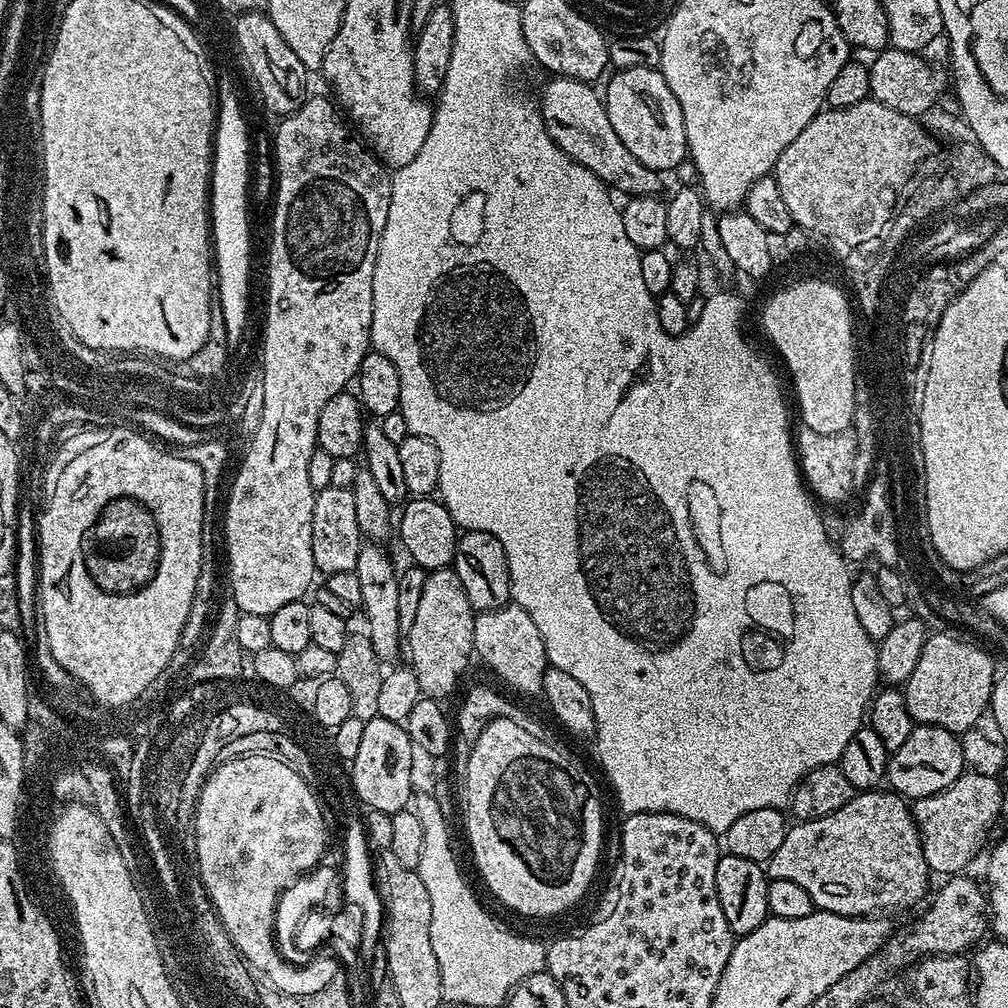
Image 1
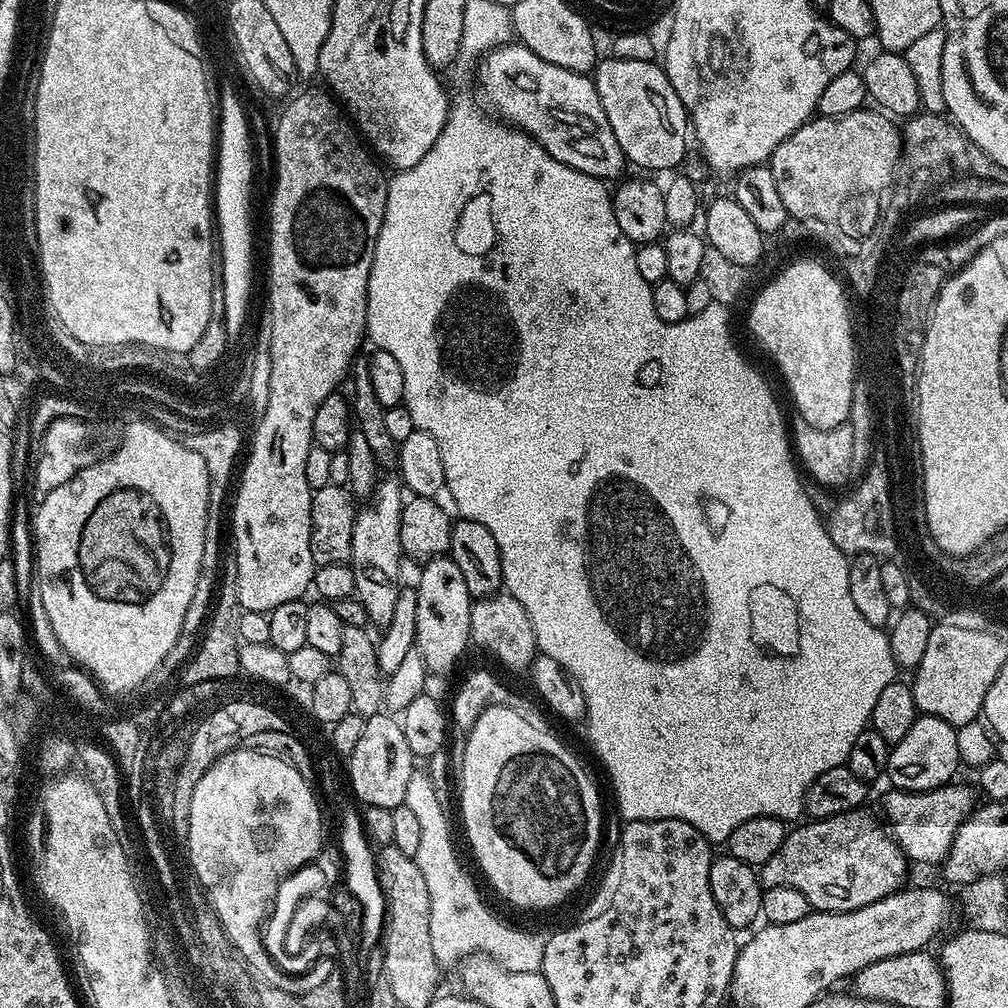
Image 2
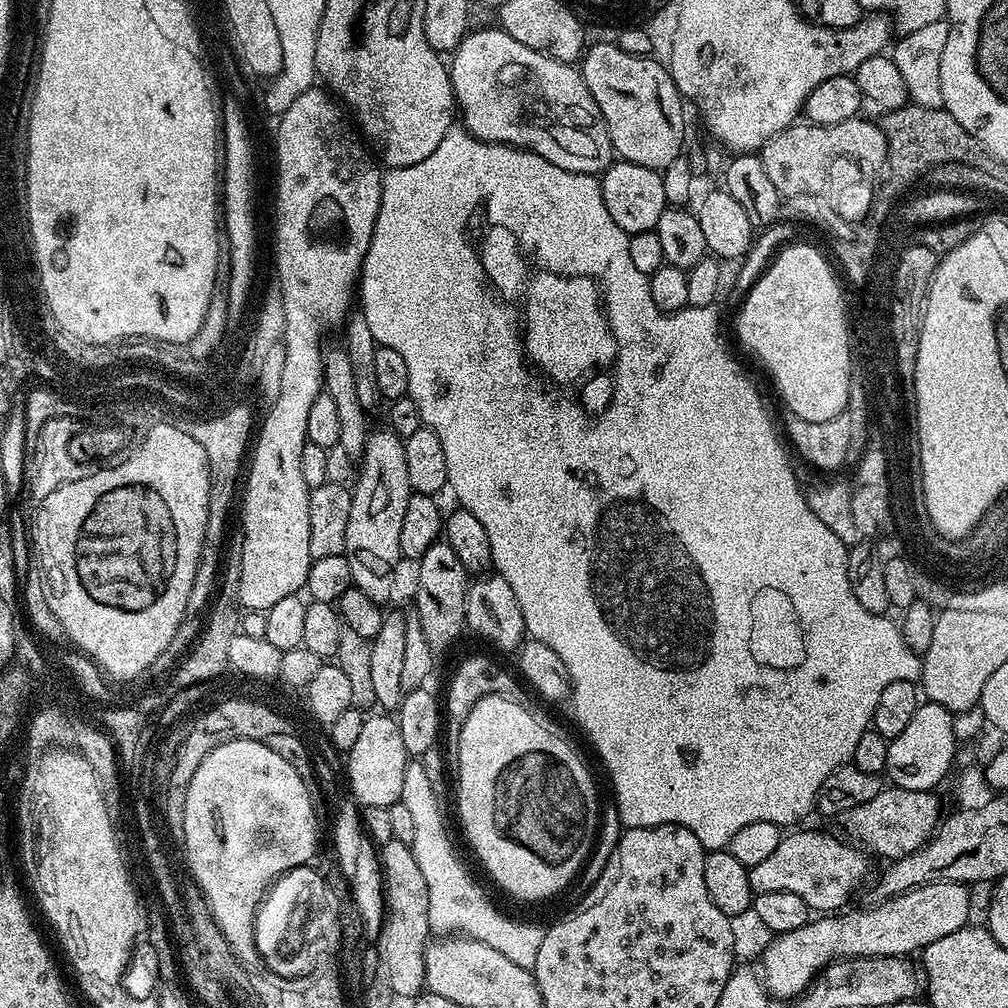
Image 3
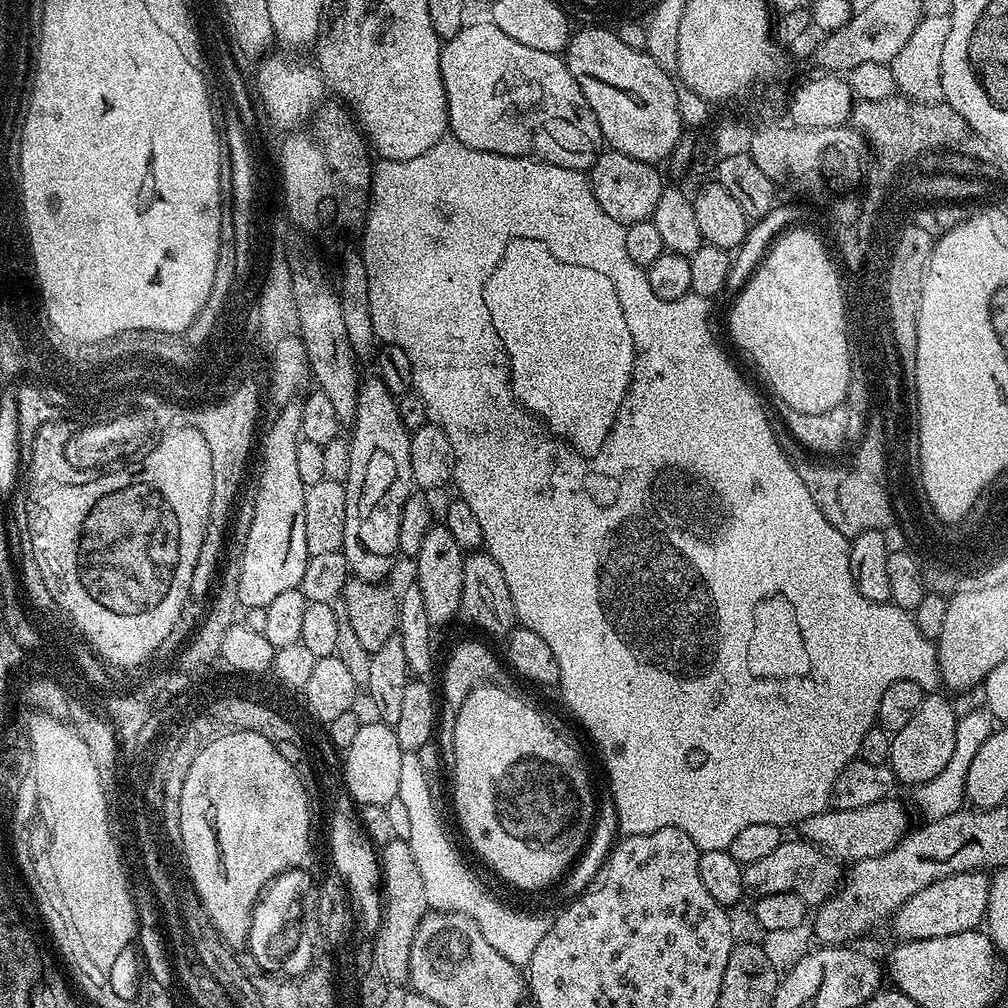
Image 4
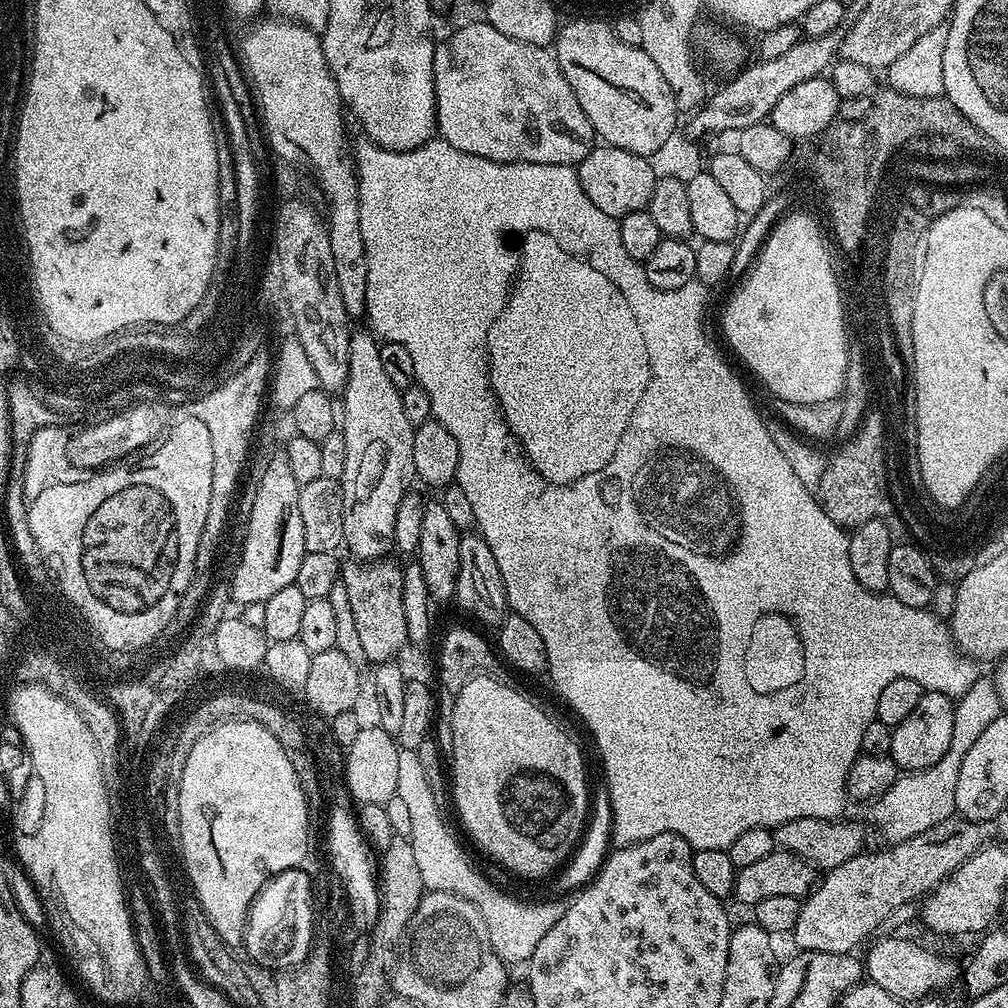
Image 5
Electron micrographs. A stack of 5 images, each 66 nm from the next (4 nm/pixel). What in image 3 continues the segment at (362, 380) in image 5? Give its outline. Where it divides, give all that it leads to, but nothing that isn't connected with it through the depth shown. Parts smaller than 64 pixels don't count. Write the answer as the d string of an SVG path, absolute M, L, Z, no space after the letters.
M391 430L369 431L364 455L358 461L358 471L351 485L350 518L346 521L344 557L350 562L352 583L375 604L387 605L396 584L396 567L402 564L399 536L406 502L414 494L406 474L404 441Z

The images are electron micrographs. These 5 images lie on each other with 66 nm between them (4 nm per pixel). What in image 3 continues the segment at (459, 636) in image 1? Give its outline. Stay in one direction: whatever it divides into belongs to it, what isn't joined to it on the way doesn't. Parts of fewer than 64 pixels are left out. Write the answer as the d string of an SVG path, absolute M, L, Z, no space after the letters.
M437 542L422 554L418 562L420 568L416 572L416 608L414 614L422 622L422 631L426 634L426 642L430 642L433 650L448 648L466 628L466 598L470 574L462 566L458 554L446 542Z

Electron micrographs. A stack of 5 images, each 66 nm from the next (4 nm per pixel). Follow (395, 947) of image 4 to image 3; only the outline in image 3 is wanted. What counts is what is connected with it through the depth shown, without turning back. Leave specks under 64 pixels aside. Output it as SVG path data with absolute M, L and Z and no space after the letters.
M391 840L379 845L378 859L380 874L383 877L383 924L374 937L376 960L380 963L381 974L388 979L387 987L397 997L412 998L425 987L424 949L430 943L430 890L426 890L426 878L418 867L418 858L414 858L410 844Z

